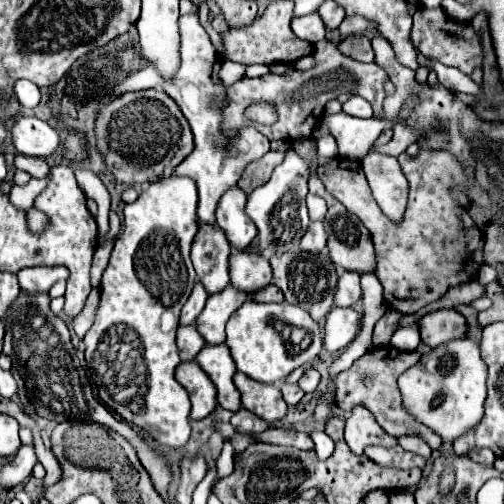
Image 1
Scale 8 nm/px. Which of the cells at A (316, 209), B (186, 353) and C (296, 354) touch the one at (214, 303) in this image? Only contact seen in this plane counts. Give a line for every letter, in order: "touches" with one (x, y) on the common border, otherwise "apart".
A: apart
B: touches (199, 333)
C: touches (231, 316)

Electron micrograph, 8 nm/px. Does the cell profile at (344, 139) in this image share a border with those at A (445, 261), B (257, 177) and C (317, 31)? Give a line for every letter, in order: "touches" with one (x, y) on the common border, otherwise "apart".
A: touches (348, 158)
B: apart
C: apart

